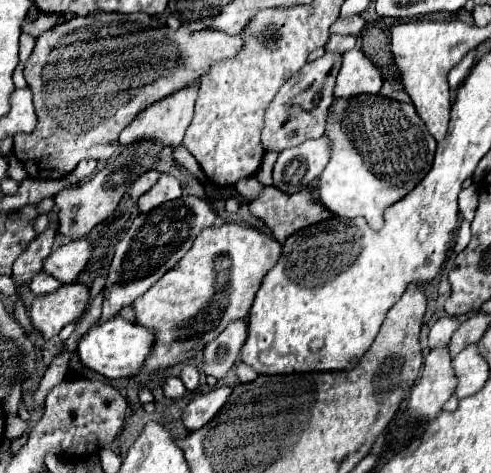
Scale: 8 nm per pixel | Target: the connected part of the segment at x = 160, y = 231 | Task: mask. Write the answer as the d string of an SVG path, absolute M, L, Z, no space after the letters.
M181 196L177 200L165 202L147 214L139 214L125 238L115 246L115 256L107 274L107 284L103 288L103 314L99 320L109 320L117 316L123 306L131 306L135 298L147 292L167 270L171 270L179 258L193 246L201 230L209 228L215 220L215 210L209 202L195 196Z

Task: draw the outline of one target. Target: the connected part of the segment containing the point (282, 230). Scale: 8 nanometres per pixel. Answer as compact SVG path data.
M265 186L253 202L249 202L249 212L263 220L271 230L273 238L281 244L285 238L309 224L321 222L329 216L329 212L319 204L309 188L287 196L273 186Z

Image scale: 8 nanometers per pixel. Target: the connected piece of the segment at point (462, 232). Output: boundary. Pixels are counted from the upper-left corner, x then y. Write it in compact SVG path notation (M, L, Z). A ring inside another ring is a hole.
M462 220L456 232L455 243L453 245L454 252L459 253L463 251L471 239L471 223Z

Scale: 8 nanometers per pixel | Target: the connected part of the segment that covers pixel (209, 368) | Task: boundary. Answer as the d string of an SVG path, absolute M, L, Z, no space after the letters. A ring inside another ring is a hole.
M243 320L231 322L215 340L205 346L203 370L215 378L223 378L237 360L241 346L247 338L247 326Z

